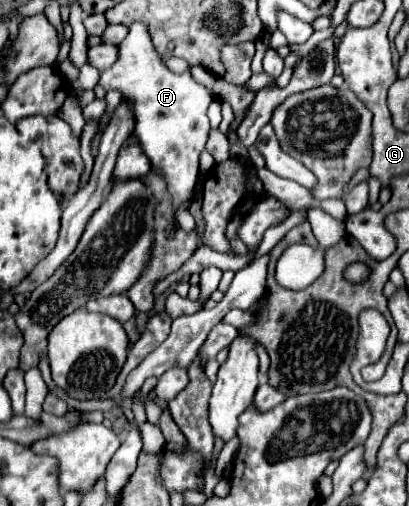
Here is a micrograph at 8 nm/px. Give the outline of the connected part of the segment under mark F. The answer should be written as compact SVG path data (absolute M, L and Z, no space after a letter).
M142 22L130 26L128 36L118 46L118 60L114 66L100 74L98 84L108 90L118 90L122 102L128 102L134 110L134 136L150 160L150 166L158 170L168 186L172 204L164 212L164 232L174 234L178 226L176 210L188 208L194 198L196 176L200 168L200 154L210 134L210 122L206 110L212 102L212 94L194 82L190 72L174 74L164 66L164 60L156 54L148 28Z

